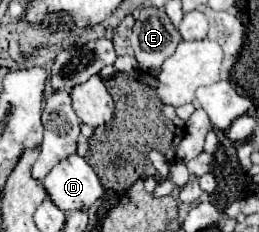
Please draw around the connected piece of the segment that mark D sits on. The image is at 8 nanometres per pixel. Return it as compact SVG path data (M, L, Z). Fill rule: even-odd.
M76 153L54 165L42 185L52 203L62 211L86 209L104 193L94 169Z

